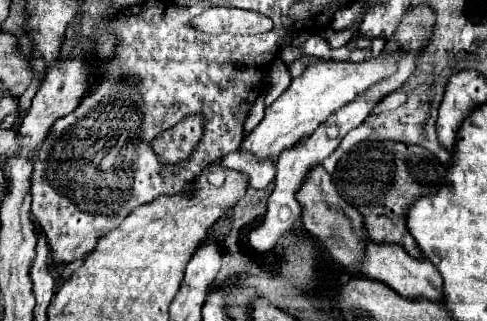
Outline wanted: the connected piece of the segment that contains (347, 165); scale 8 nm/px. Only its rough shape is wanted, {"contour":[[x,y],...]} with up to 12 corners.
{"contour":[[362,142],[338,160],[338,192],[372,242],[424,256],[408,232],[416,200],[442,188],[432,152]]}

